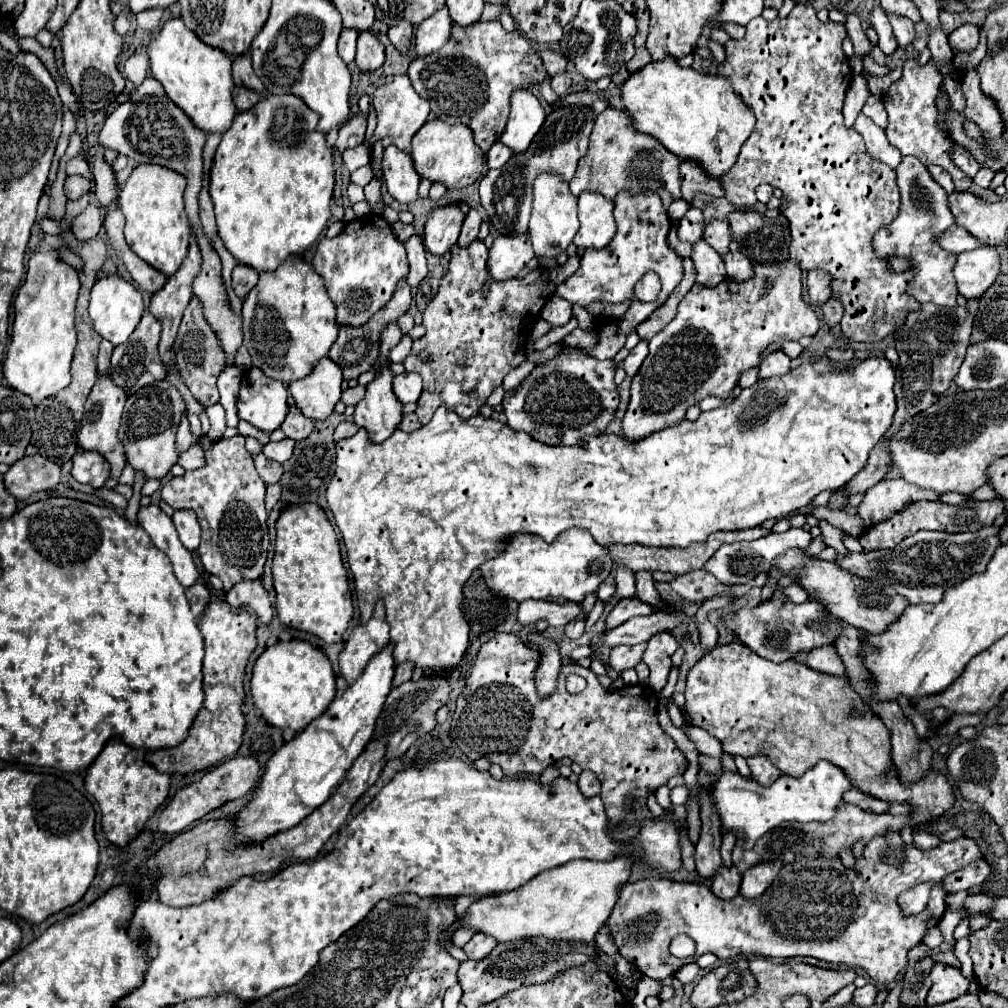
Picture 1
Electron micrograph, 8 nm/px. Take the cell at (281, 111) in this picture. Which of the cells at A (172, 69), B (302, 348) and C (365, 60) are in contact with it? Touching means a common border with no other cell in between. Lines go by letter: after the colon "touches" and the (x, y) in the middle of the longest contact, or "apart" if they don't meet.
A: touches (231, 123)
B: touches (281, 264)
C: apart

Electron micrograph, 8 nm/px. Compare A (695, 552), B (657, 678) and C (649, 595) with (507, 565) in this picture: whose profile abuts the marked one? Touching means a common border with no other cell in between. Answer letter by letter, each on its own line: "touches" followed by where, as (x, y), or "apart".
A: touches (610, 557)
B: apart
C: apart

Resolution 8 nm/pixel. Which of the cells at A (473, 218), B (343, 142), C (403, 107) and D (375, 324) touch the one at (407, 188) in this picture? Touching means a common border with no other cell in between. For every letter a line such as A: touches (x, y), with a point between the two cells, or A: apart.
A: apart
B: apart
C: touches (398, 148)
D: apart

